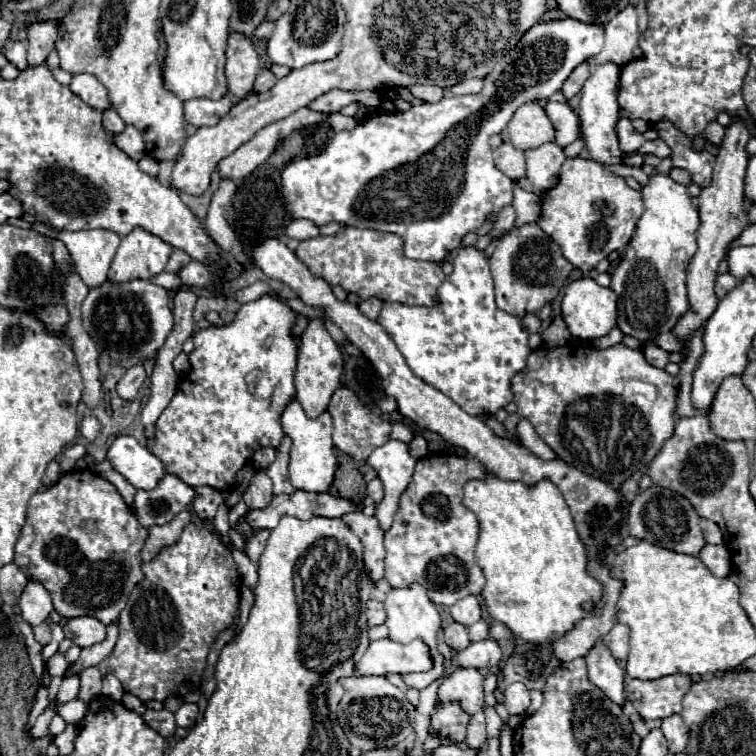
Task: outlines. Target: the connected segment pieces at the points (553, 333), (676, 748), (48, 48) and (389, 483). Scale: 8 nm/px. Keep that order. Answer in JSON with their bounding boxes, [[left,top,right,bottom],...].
[[542,316,572,348],[660,714,688,754],[27,20,58,66],[366,440,416,532]]

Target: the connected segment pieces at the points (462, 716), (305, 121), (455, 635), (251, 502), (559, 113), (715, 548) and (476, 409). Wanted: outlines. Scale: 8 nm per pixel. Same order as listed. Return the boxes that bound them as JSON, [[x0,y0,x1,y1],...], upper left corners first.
[[430,704,470,744],[216,108,322,180],[444,622,470,652],[244,470,274,508],[544,100,580,148],[700,544,730,576],[378,246,530,418]]

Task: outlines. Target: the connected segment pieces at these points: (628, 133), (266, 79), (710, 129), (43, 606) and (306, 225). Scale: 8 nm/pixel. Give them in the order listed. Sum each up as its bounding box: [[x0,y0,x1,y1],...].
[[616,116,646,154],[252,68,276,92],[702,122,726,146],[20,582,54,626],[284,220,318,240]]

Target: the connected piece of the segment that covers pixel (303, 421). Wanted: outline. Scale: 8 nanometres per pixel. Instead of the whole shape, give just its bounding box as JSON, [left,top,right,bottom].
[282,402,336,492]

